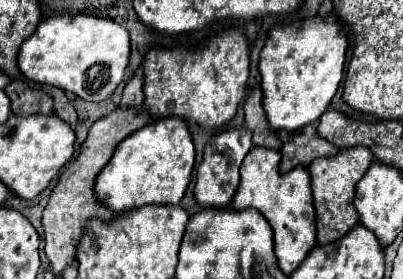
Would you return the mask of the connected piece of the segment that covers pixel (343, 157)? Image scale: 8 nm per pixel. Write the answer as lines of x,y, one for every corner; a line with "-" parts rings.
354,146
348,150
340,150
336,158
320,158
320,162
312,162
308,166
310,180
312,180
312,194
314,194
314,208
316,208
316,224
318,224
318,238
316,244
324,246
330,242
336,242
344,236
344,232
338,228
342,222
346,222
346,234
356,228
358,214
354,208
354,188
360,182
360,178
366,174
370,164
374,162
374,156
364,146

